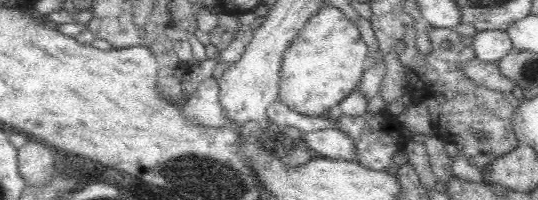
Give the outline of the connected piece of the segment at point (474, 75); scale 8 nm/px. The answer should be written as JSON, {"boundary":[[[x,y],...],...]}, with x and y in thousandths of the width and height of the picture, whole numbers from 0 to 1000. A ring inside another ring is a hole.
{"boundary":[[[883,295],[859,325],[864,375],[872,380],[887,425],[931,455],[939,470],[950,465],[963,425],[939,385],[929,360],[926,305],[898,305]]]}

